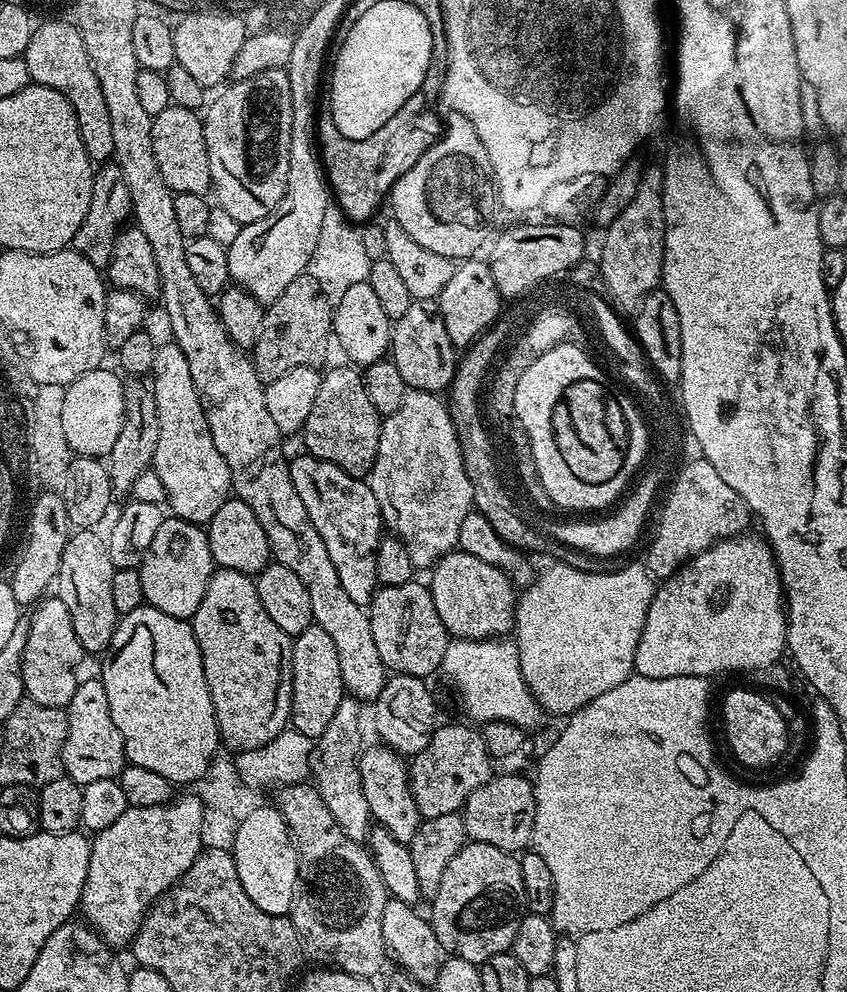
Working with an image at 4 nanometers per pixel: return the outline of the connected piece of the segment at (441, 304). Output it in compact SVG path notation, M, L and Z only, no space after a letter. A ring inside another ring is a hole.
M469 258L454 270L454 278L446 285L438 298L438 311L452 347L457 350L467 349L476 343L501 315L502 297L494 286L487 263L480 258Z

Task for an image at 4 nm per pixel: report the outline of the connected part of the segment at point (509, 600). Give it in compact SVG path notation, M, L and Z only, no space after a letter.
M459 550L447 552L431 569L430 587L434 610L442 618L449 637L458 640L491 640L504 638L516 623L518 589L498 566L482 562Z

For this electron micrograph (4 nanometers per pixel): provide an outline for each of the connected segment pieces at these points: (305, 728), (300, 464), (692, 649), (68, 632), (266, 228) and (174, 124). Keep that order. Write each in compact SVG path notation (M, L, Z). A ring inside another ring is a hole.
M313 623L292 642L292 714L290 724L302 734L318 738L330 726L330 718L346 698L342 666L338 666L338 646L326 630Z
M303 454L289 459L288 469L310 522L314 522L318 534L322 534L322 542L326 542L330 562L334 562L334 570L338 570L346 594L350 594L355 604L371 605L378 587L376 551L382 539L380 507L374 490L367 479L346 474L346 470L316 456Z
M741 534L732 536L729 540L720 540L714 546L710 546L702 554L698 554L693 560L683 564L673 576L667 577L657 587L652 596L650 610L646 614L646 622L642 626L642 634L638 642L638 650L634 654L635 675L646 678L678 678L679 676L703 676L713 678L719 672L749 672L755 674L762 668L779 665L786 652L788 643L788 617L786 615L786 601L784 599L784 586L780 583L780 571L776 565L776 556L772 552L767 540L759 535Z
M58 594L45 595L31 609L30 634L24 651L24 691L27 699L42 706L67 709L78 683L76 667L80 664L82 649L74 634L74 622L70 622L70 610Z
M294 66L294 82L290 82L288 181L284 197L269 216L253 224L243 225L232 244L227 245L229 281L265 306L274 303L282 295L282 290L294 282L294 278L307 273L319 232L321 213L324 212L325 193L329 185L314 139L318 115L316 104L312 101L320 92L320 79L322 73L318 71L318 66ZM304 72L306 82L300 82L304 80Z
M169 104L166 110L162 110L162 114L152 117L150 138L158 174L162 174L162 182L166 182L166 186L173 194L181 192L204 196L211 189L212 179L210 162L206 158L204 122L197 113L177 104Z

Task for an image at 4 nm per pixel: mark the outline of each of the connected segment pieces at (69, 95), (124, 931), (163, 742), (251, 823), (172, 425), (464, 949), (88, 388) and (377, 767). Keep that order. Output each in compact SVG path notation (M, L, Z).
M59 18L37 23L32 30L30 46L26 46L23 55L26 66L30 66L30 78L33 84L41 84L65 96L77 115L78 130L81 131L82 145L93 162L108 162L114 156L114 129L110 127L110 113L106 106L106 97L102 95L102 86L94 74L94 66L86 54L82 34L73 25Z
M196 794L179 796L167 804L149 808L129 806L122 814L122 818L118 818L118 822L113 822L111 826L106 826L106 830L97 832L91 837L90 866L80 895L79 911L82 916L84 912L83 919L91 925L96 935L102 936L110 946L131 945L152 903L166 889L173 888L201 854L202 824L205 822L204 804Z
M142 606L119 617L112 645L103 660L104 669L98 672L98 676L104 681L106 702L110 702L110 718L114 718L114 726L118 726L118 734L122 734L124 739L127 763L154 770L154 774L162 774L162 778L174 786L195 785L217 758L222 741L216 725L214 702L206 686L202 654L191 623L162 614L162 610L157 608Z
M263 806L251 811L242 824L238 827L237 837L231 848L234 866L238 866L238 879L242 882L242 890L250 897L250 902L258 906L258 910L266 910L271 916L288 916L292 910L292 904L298 898L298 885L300 878L300 859L296 853L296 842L288 823L284 821L279 807Z
M175 342L167 343L157 347L150 373L150 391L160 423L150 468L162 480L170 512L172 507L171 515L191 524L207 526L214 514L218 514L218 506L230 499L232 479L226 458L218 454L218 446L214 446L214 438L210 438L210 426L206 422L200 395L196 393L194 378L190 378L186 354L182 354Z
M465 843L438 886L438 894L431 897L432 929L445 953L466 958L466 962L482 965L494 954L509 951L526 915L526 890L522 886L519 859L498 846Z
M101 366L82 374L63 389L63 396L58 401L61 426L68 447L75 455L104 458L112 451L124 420L125 385L108 366Z
M387 746L377 747L365 747L360 758L362 791L366 793L366 806L370 806L370 814L379 827L390 830L390 834L394 834L398 842L409 845L422 823L422 817L412 793L410 764L394 749Z

